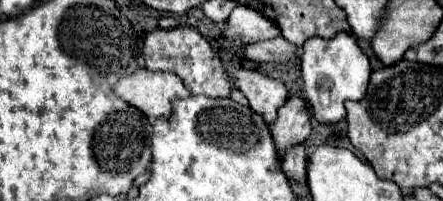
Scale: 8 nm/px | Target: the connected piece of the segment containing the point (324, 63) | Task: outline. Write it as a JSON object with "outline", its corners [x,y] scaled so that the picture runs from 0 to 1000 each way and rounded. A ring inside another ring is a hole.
{"outline":[[[758,164],[749,194],[704,184],[686,214],[677,284],[686,443],[682,473],[700,512],[709,582],[722,612],[758,612],[781,582],[777,502],[781,493],[817,493],[835,393],[835,303],[808,234],[795,164]]]}

